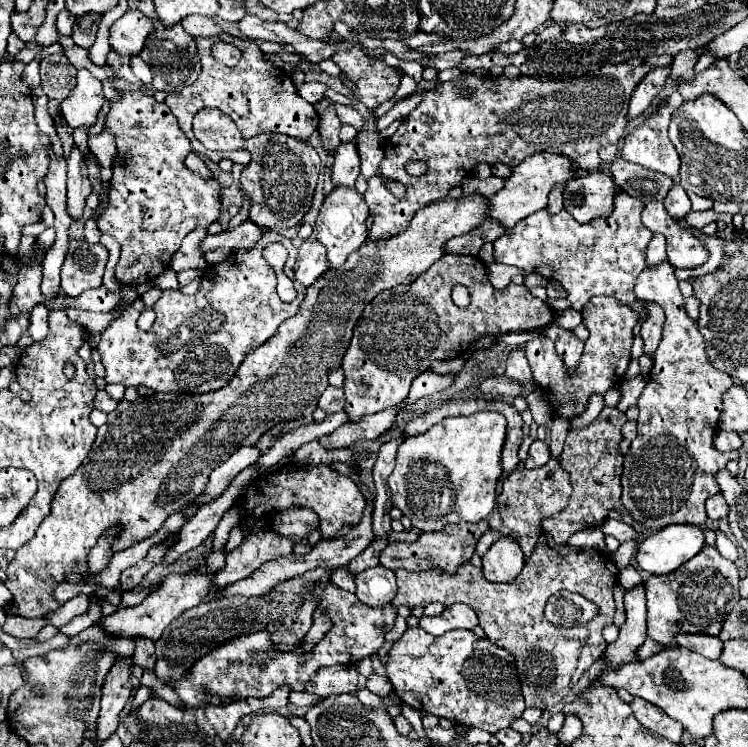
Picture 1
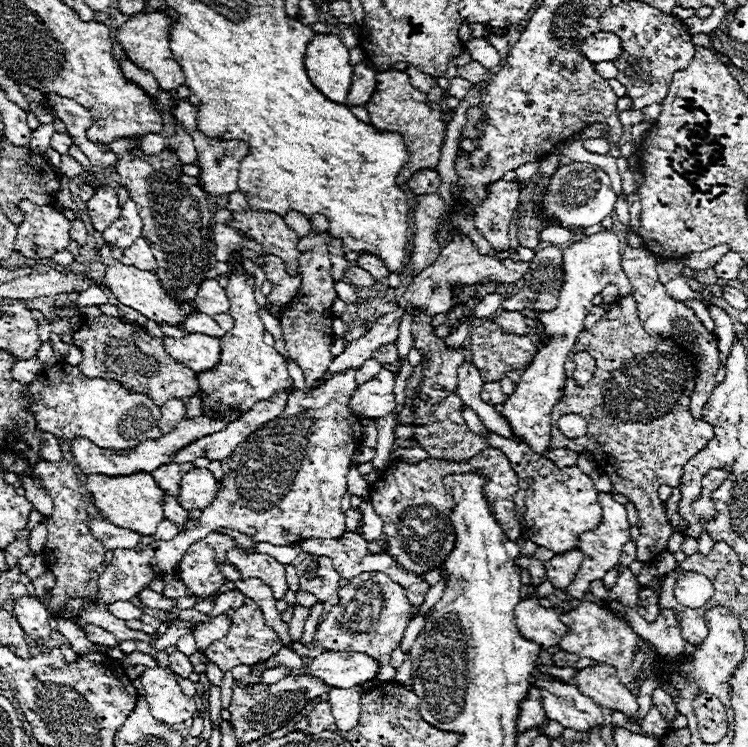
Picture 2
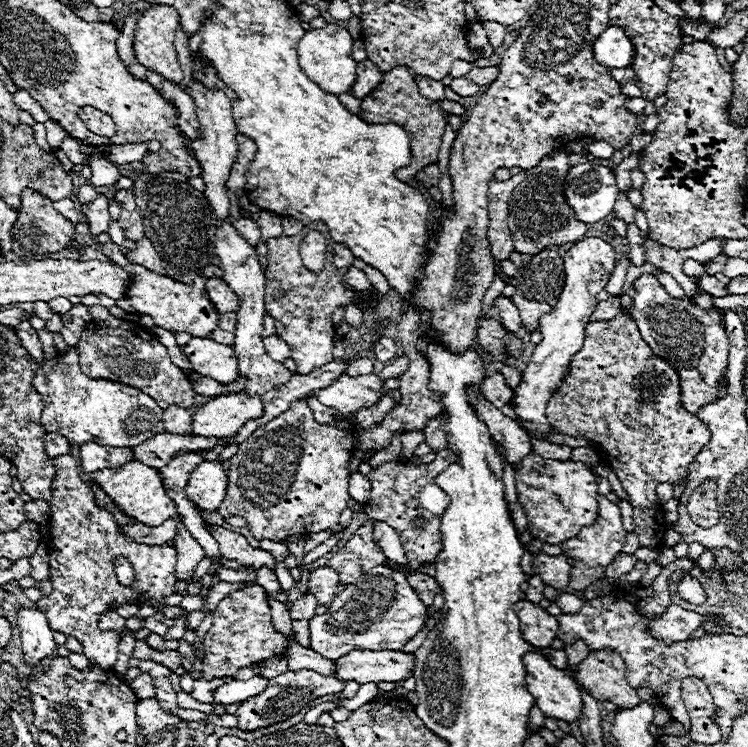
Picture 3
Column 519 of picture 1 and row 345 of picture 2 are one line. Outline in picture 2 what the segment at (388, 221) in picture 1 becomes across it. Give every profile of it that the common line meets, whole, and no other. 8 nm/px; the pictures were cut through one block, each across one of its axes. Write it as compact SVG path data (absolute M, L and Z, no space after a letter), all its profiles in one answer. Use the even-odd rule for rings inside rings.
M100 316L84 320L82 328L74 332L74 344L82 350L80 370L88 378L110 378L122 382L134 392L142 392L158 406L164 406L170 398L190 398L198 390L196 372L178 364L164 350L160 338L150 336L142 326L124 322L114 316Z

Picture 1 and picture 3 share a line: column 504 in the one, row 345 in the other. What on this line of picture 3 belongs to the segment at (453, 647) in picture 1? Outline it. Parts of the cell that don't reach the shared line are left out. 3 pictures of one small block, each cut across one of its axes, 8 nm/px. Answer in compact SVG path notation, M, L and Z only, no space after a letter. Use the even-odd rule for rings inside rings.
M650 272L638 276L630 288L630 298L632 298L632 316L638 324L638 330L644 338L644 342L664 360L672 362L674 368L680 374L680 388L682 388L682 406L690 412L696 414L706 402L712 402L718 396L716 382L720 378L726 380L726 366L728 366L728 338L724 328L720 326L720 316L716 310L702 310L696 304L690 304L688 300L678 300L670 296L664 286L658 282L658 278Z

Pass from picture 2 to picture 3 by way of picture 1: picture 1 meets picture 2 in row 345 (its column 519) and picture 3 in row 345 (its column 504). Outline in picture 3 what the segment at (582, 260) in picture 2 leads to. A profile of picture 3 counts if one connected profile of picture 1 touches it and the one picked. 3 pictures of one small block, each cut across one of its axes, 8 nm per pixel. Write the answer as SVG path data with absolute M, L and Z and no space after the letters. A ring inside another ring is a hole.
M592 236L592 238L578 240L562 258L564 258L564 274L566 274L562 294L558 298L556 308L550 314L544 314L540 318L542 342L534 348L528 364L522 372L522 380L520 380L520 386L514 390L512 404L514 404L516 416L520 416L520 420L522 420L522 428L528 434L532 434L534 438L548 440L548 442L562 442L562 446L570 446L570 448L578 448L578 446L594 448L594 444L590 444L586 440L552 434L550 432L552 426L546 418L546 404L548 404L550 396L558 390L558 386L562 384L572 356L582 348L584 330L586 330L586 324L590 322L590 314L594 312L594 306L596 306L596 294L600 290L604 290L606 282L612 276L612 270L616 268L616 248L610 242L606 242L604 238Z

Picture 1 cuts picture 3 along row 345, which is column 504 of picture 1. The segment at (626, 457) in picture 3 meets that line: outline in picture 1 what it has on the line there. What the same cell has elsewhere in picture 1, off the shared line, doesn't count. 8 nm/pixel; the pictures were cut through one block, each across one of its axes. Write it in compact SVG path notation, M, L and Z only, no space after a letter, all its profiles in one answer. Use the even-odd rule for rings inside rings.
M542 534L538 544L536 544L532 560L528 560L524 570L510 584L488 582L482 574L482 568L476 568L470 562L460 566L460 570L456 570L456 574L444 574L440 570L424 570L424 572L396 570L398 592L392 600L392 604L394 606L404 604L408 608L414 608L418 604L426 606L430 602L442 602L444 606L452 606L454 602L464 602L464 604L472 606L478 614L478 620L480 620L480 626L484 628L486 638L490 642L494 642L496 646L504 646L516 658L516 668L520 674L520 684L522 684L522 694L524 694L526 706L548 710L548 708L560 704L568 696L566 692L572 690L572 686L580 680L580 676L604 654L608 644L602 638L602 628L612 624L612 618L614 618L616 604L614 604L612 592L614 592L614 586L618 582L616 576L618 576L618 568L614 566L614 562L610 558L604 558L602 554L596 554L596 550L572 550L570 546L556 546L552 542L552 538L546 538ZM560 590L578 592L578 594L586 596L588 600L592 600L594 604L598 604L598 608L600 608L598 618L594 618L592 622L588 622L584 626L574 626L574 628L552 626L544 618L544 606L546 606L548 598Z

